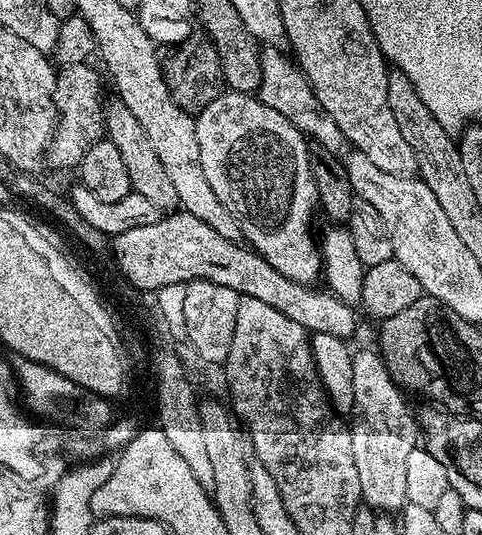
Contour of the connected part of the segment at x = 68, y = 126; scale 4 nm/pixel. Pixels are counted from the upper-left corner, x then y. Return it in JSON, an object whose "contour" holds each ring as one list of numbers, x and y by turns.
{"contour":[[89,63,61,67,57,71,57,84,53,94,57,110,57,128,47,152,50,164,53,162,57,167,76,168,87,153,87,149,91,149,91,145,95,145,103,138,105,113,103,98,101,99,102,72,98,71]]}

